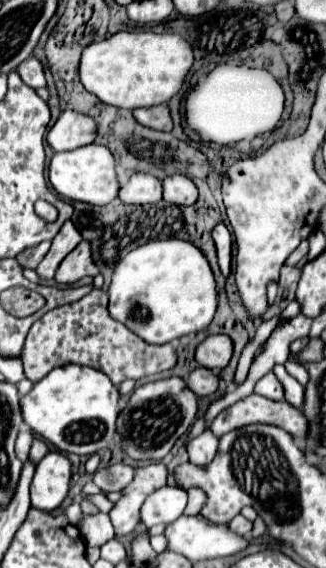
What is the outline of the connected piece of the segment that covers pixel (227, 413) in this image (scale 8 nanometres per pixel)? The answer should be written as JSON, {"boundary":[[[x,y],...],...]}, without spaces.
{"boundary":[[[251,393],[249,397],[223,409],[209,429],[217,437],[221,437],[235,427],[245,427],[247,423],[271,423],[283,427],[295,437],[297,443],[305,443],[305,437],[309,433],[309,421],[301,409],[293,407],[287,401],[271,401],[257,393]]]}

